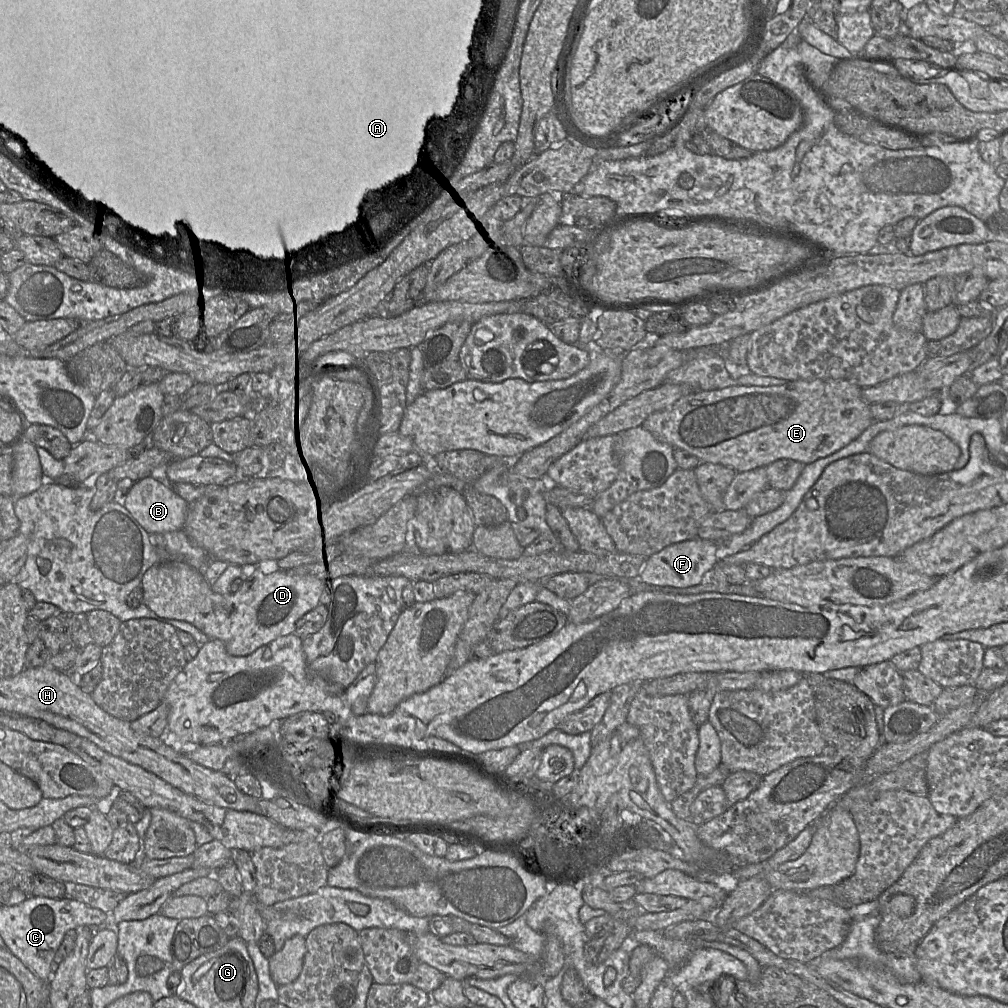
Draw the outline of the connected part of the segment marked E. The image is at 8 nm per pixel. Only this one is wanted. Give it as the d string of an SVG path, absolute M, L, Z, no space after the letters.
M798 379L774 386L733 385L714 390L695 390L677 400L671 407L650 414L642 426L651 432L658 440L670 444L673 448L681 448L695 455L700 462L721 464L738 472L745 472L765 467L778 459L792 459L809 464L817 459L827 457L856 439L869 425L873 423L868 404L861 396L862 388L845 379Z

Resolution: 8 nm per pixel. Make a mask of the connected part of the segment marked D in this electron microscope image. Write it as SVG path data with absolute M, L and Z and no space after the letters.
M181 559L161 561L149 568L141 581L143 603L157 616L192 624L209 639L221 640L232 656L248 656L280 636L293 634L296 622L318 605L317 593L321 584L312 576L295 576L282 570L264 574L256 567L235 593L219 594L211 589L202 571L191 567Z

